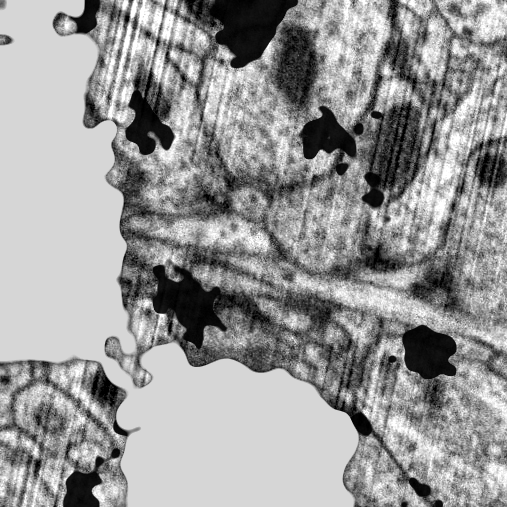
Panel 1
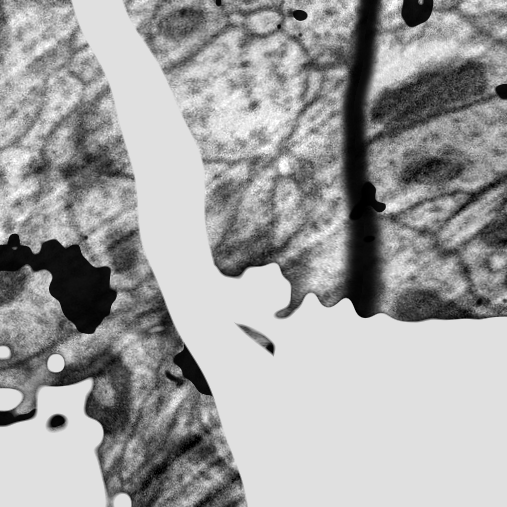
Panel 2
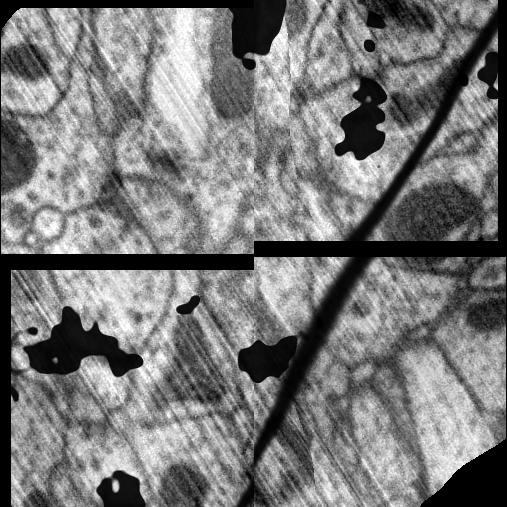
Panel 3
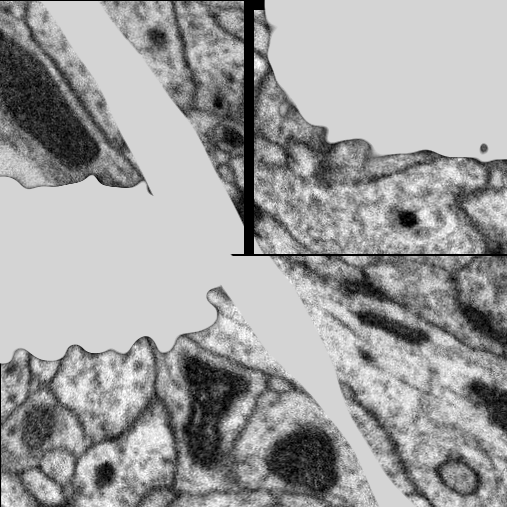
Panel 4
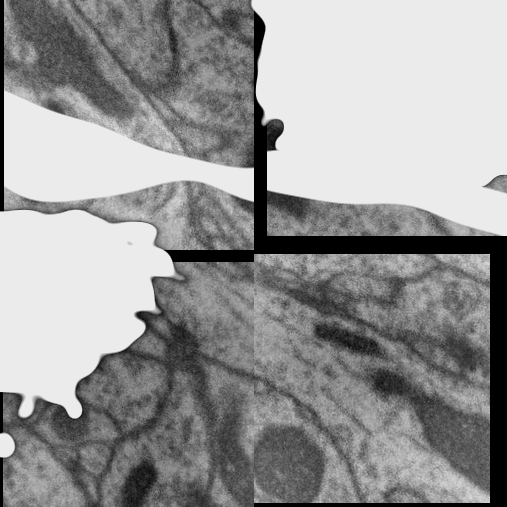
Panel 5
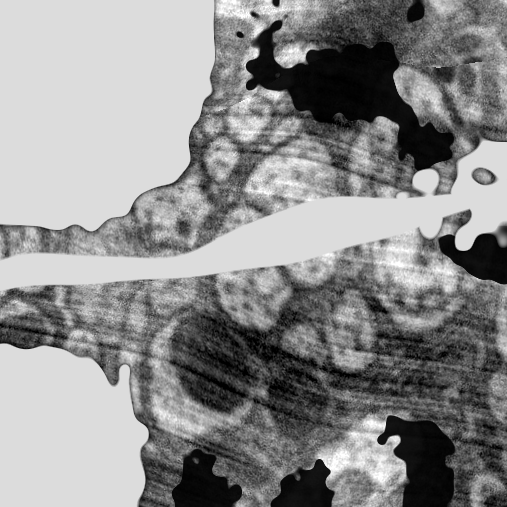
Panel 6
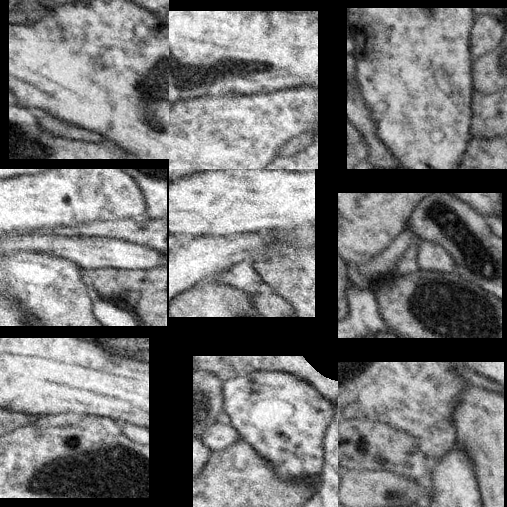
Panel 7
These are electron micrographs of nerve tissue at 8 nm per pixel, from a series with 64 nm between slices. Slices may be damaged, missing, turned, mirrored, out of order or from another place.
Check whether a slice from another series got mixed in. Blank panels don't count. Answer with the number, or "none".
6

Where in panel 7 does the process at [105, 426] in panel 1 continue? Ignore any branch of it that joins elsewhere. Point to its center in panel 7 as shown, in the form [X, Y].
[505, 109]

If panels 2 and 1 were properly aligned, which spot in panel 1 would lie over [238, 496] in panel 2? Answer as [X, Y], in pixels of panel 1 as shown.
[481, 221]

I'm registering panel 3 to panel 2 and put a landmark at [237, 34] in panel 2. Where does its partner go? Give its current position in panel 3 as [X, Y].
[42, 243]

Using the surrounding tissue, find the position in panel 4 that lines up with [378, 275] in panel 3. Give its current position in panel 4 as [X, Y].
[422, 186]

